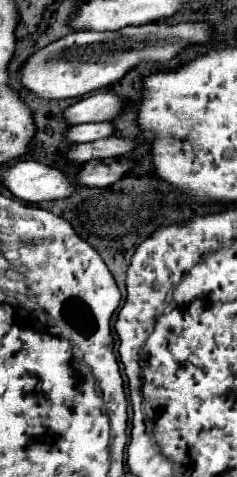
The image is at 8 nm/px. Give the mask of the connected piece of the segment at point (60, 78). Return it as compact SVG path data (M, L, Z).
M148 23L106 33L76 31L30 55L30 59L26 59L20 67L20 83L40 99L80 97L116 83L140 61L166 63L184 45L208 43L212 35L214 31L208 23L180 23L174 27Z

